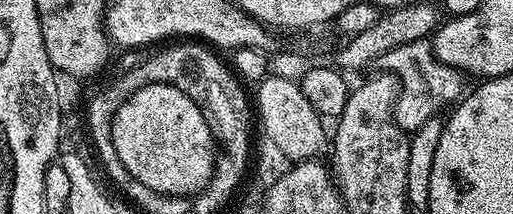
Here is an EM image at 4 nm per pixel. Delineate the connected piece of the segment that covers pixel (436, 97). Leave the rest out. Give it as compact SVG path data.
M430 41L401 44L401 48L385 52L377 62L386 73L395 75L395 79L401 83L399 99L395 102L395 122L402 130L413 132L421 128L425 120L434 118L440 113L439 109L442 106L450 107L464 97L464 71L437 60L435 47Z

